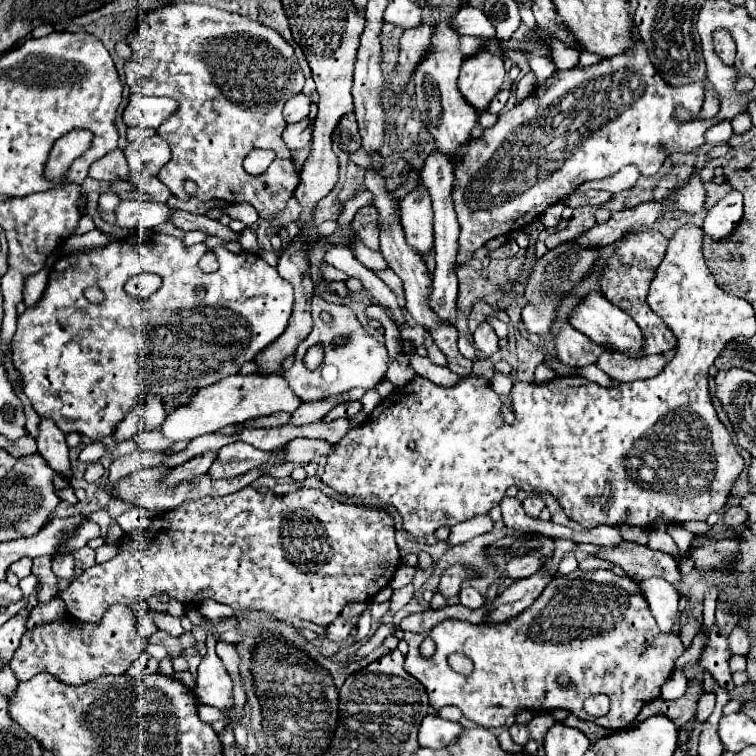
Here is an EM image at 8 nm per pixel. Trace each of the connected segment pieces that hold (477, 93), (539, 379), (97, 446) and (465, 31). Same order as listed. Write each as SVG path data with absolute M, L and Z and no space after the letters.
M481 48L467 56L461 64L459 92L471 106L477 108L477 112L487 108L491 98L501 90L503 82L505 68L501 54L493 54L491 50Z
M539 364L535 370L535 384L545 384L551 382L555 378L555 372L551 368L547 368L545 364Z
M100 441L87 445L80 453L79 460L83 462L96 462L107 452L106 447Z
M473 6L461 8L461 12L457 14L457 20L453 20L453 26L463 36L475 36L475 38L485 38L485 40L495 36L495 28L489 22L489 18L483 14L483 10L473 8Z

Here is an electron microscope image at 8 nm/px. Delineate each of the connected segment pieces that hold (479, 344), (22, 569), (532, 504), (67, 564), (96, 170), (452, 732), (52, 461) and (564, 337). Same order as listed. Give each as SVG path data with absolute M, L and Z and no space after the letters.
M481 324L475 332L473 332L473 344L479 352L483 352L485 356L493 356L495 352L499 352L499 346L497 346L499 338L495 334L495 330L489 326L489 324Z
M21 558L13 566L9 566L9 572L17 578L27 578L31 574L31 558Z
M529 496L523 500L523 510L529 518L539 518L539 512L545 508L543 500L539 496Z
M59 554L53 556L53 572L59 578L71 578L73 576L73 556L71 554Z
M117 148L109 154L105 154L101 160L93 162L88 170L88 176L97 178L97 180L105 180L105 182L117 182L117 180L125 180L125 176L129 176L127 172L127 164L125 164L125 156L123 150Z
M427 714L419 728L419 744L425 748L445 748L453 744L465 728L459 722L443 720L437 714Z
M41 418L37 446L39 446L41 456L45 456L45 460L51 468L61 472L65 478L71 478L69 446L65 442L65 434L57 428L57 424L51 418Z
M565 326L557 334L555 344L557 344L559 360L567 366L573 366L573 368L593 364L599 358L599 354L603 352L601 346L593 344L585 334L575 330L573 326Z

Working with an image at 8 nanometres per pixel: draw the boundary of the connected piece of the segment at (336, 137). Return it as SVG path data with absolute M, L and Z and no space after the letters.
M353 112L345 114L339 120L331 138L333 138L333 144L337 144L345 152L355 152L361 148L361 136L359 136L359 128L357 128L357 120Z

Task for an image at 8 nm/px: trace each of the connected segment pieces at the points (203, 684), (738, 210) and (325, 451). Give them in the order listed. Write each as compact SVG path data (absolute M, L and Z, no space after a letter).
M211 646L207 650L207 656L201 660L195 680L195 694L203 704L217 706L219 710L225 710L231 706L231 676L223 668L219 656L215 654L215 648Z
M733 190L707 212L703 230L707 236L711 236L711 240L721 242L733 236L741 220L743 220L743 196L741 192Z
M295 438L287 450L287 462L319 462L319 458L327 458L335 450L335 444L327 440L311 440L311 438Z

